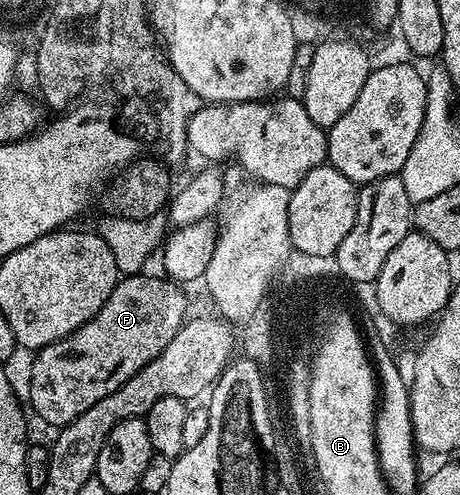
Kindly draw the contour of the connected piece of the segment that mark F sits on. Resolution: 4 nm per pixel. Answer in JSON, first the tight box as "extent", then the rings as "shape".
{"extent":[28,272,188,428],"shape":[[[148,272],[130,274],[121,277],[116,283],[114,292],[102,304],[102,308],[82,328],[78,328],[70,336],[58,340],[54,344],[44,346],[35,351],[32,362],[32,375],[28,378],[28,398],[32,401],[32,410],[44,422],[49,422],[53,428],[64,426],[74,421],[86,408],[98,404],[110,392],[114,392],[130,376],[134,376],[154,356],[158,356],[174,340],[186,321],[188,298],[181,287],[167,277],[151,278]]]}

